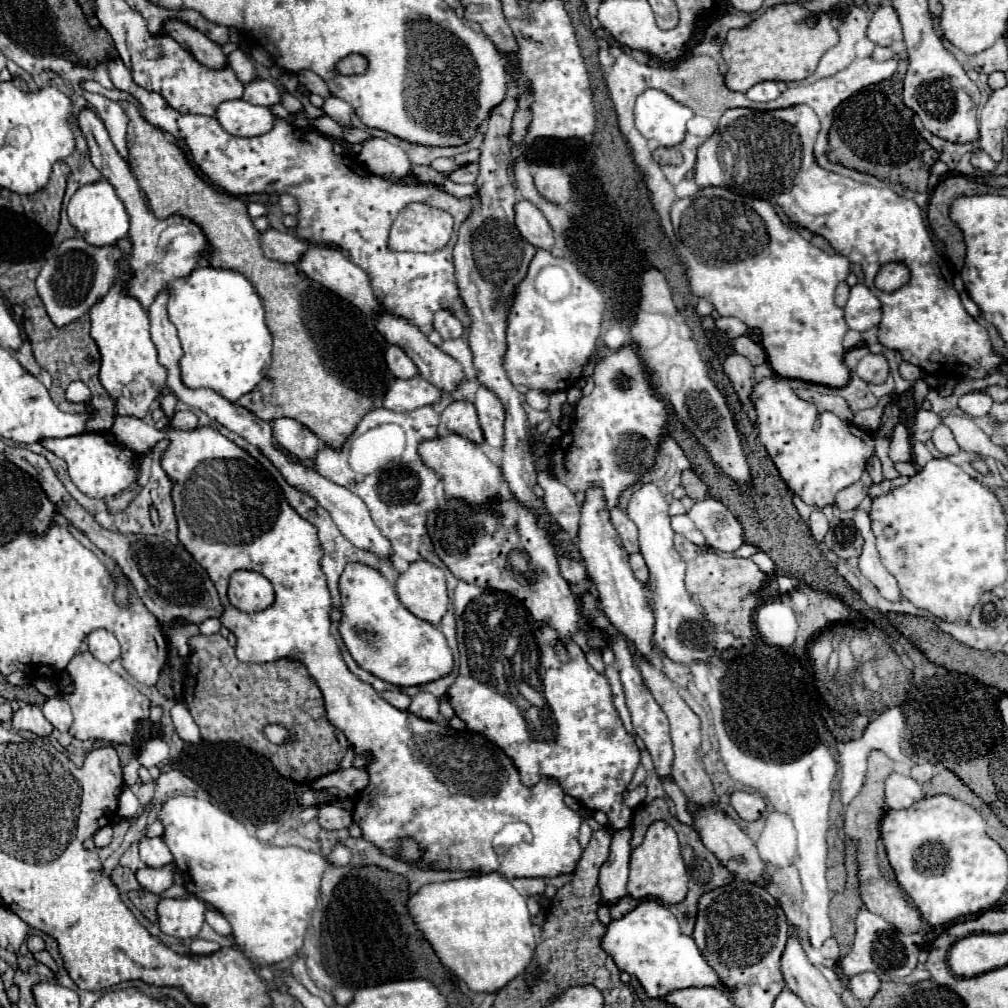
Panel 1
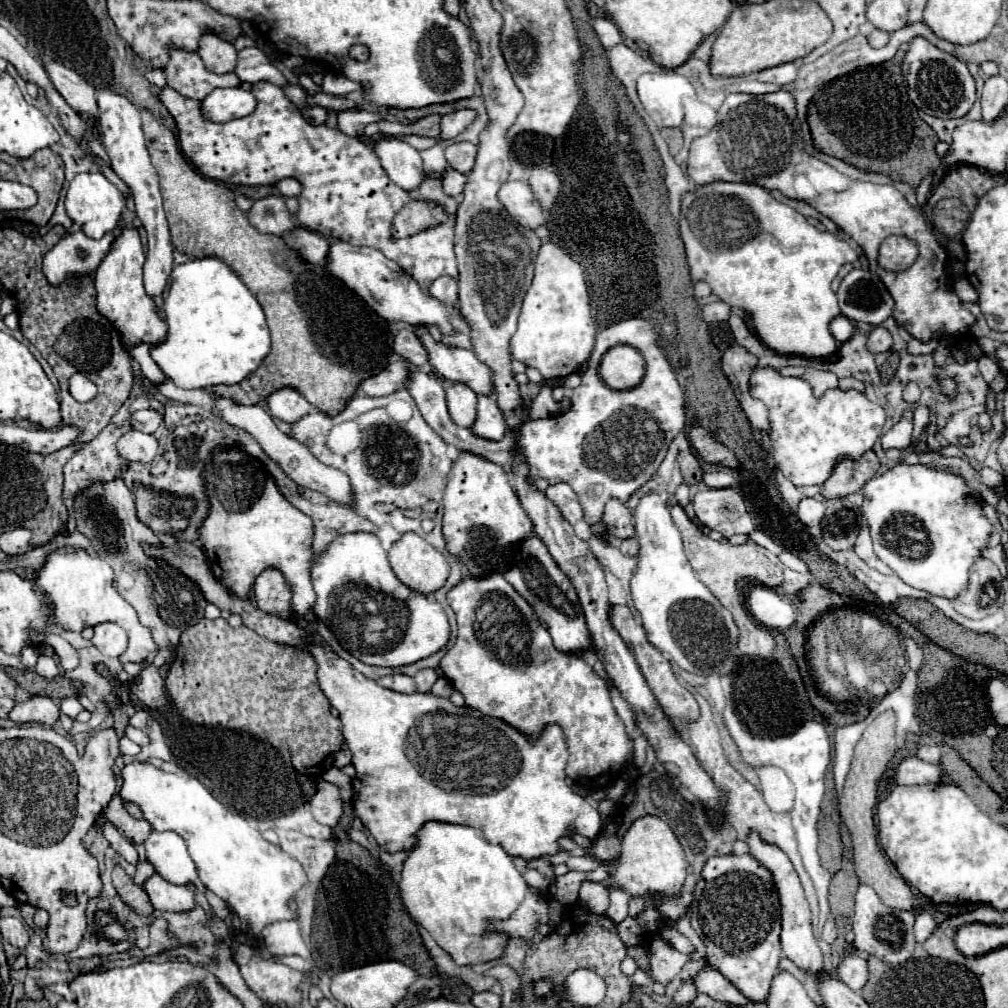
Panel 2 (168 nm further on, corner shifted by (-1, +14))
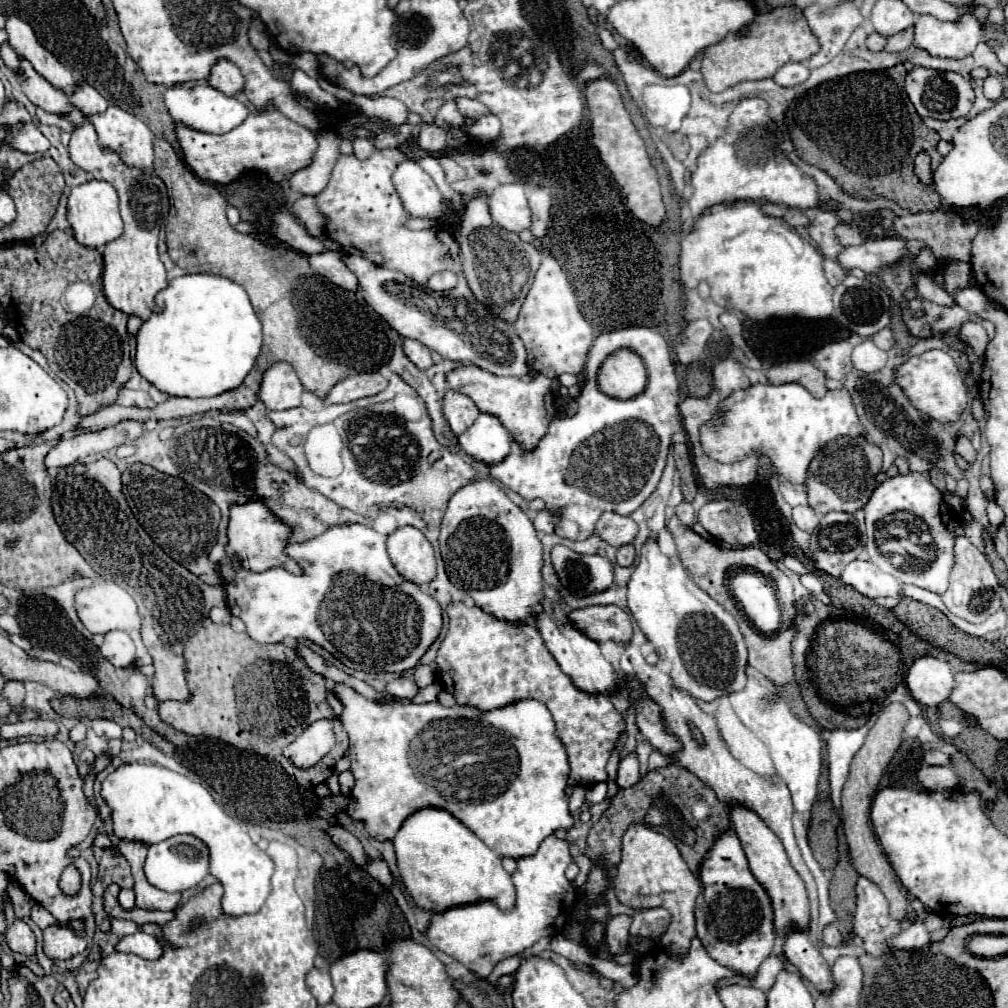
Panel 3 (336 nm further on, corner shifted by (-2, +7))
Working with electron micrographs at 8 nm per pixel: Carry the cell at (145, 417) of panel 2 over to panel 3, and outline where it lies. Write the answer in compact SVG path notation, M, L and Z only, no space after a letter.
M121 421L101 431L85 431L75 437L65 437L55 449L49 451L49 455L45 457L45 465L47 467L73 465L77 459L105 453L109 449L119 447L121 443L139 439L143 435L145 435L143 421Z

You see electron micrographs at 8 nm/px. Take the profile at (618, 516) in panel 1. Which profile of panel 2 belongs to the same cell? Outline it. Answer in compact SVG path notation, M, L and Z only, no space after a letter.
M612 498L606 508L604 508L604 516L602 516L602 524L606 528L606 532L614 538L626 540L634 536L634 524L632 524L632 512L628 510L626 504L622 504L620 500Z

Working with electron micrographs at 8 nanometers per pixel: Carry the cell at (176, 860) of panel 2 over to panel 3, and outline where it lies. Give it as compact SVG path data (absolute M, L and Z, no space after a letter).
M175 835L161 843L149 845L145 859L145 875L151 885L169 893L185 893L195 889L207 875L207 847L191 835Z

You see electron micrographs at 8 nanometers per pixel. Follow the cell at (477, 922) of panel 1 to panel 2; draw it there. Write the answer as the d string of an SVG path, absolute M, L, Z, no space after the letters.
M432 820L426 822L422 830L418 830L414 850L408 850L408 858L404 860L404 868L402 868L400 894L410 916L434 936L434 940L454 958L454 962L472 966L472 964L494 960L504 952L508 944L508 936L498 932L488 932L484 922L488 918L494 920L510 918L512 912L524 900L526 882L522 874L516 870L512 858L498 844L490 844L484 838L482 830Z

